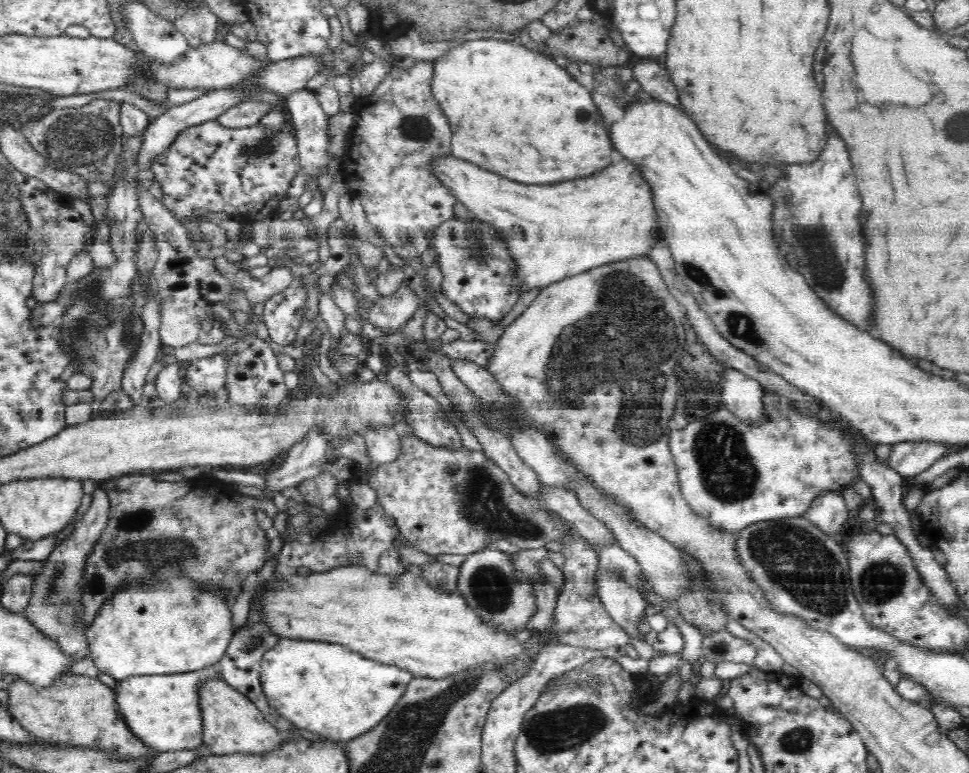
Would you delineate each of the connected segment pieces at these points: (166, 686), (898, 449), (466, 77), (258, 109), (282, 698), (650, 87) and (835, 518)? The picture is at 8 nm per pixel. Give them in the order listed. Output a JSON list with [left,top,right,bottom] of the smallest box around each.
[[115,665,220,752],[887,441,946,478],[431,37,614,185],[217,101,273,128],[260,638,413,742],[631,60,684,110],[804,491,848,536]]

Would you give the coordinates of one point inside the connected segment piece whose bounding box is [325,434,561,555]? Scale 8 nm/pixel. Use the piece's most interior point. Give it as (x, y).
(446, 500)

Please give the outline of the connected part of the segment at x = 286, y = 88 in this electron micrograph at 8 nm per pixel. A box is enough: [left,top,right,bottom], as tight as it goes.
[256,53,323,95]

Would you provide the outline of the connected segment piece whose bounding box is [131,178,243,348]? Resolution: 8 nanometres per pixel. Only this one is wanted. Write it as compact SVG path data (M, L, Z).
M138 179L131 180L135 181L139 207L149 226L147 231L154 235L159 250L152 281L156 294L163 303L159 331L162 344L174 348L194 342L217 345L225 337L237 334L243 325L232 317L236 310L227 308L224 304L234 290L230 281L212 263L199 256L186 228L178 224L172 214L163 208L162 203L141 184L137 186Z

